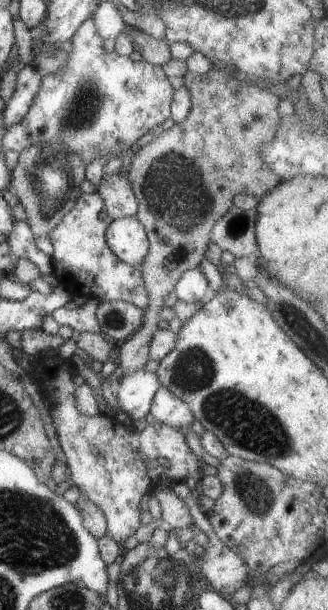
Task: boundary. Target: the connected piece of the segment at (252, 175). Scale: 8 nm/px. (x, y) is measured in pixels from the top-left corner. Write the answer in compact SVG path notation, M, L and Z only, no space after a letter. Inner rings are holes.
M216 69L202 74L188 71L183 80L183 86L189 90L192 101L188 116L180 122L169 123L158 136L145 139L142 149L134 150L134 159L127 162L127 177L139 202L135 217L145 228L149 240L149 251L139 266L149 294L149 303L144 310L144 321L140 330L118 345L114 361L117 370L111 379L114 388L125 376L143 370L146 366L149 361L150 341L160 321L160 308L165 306L168 293L176 286L182 274L198 267L205 258L204 252L211 241L212 227L234 206L234 196L244 192L260 199L272 192L282 181L282 178L265 167L257 149L276 134L281 121L278 112L280 98L264 89L237 81L228 73Z

